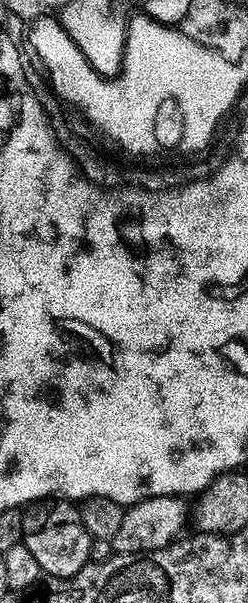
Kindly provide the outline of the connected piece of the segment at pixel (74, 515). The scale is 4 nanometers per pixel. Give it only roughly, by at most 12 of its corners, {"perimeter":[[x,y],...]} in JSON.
{"perimeter":[[57,496],[25,507],[22,540],[43,575],[90,562],[81,509]]}

